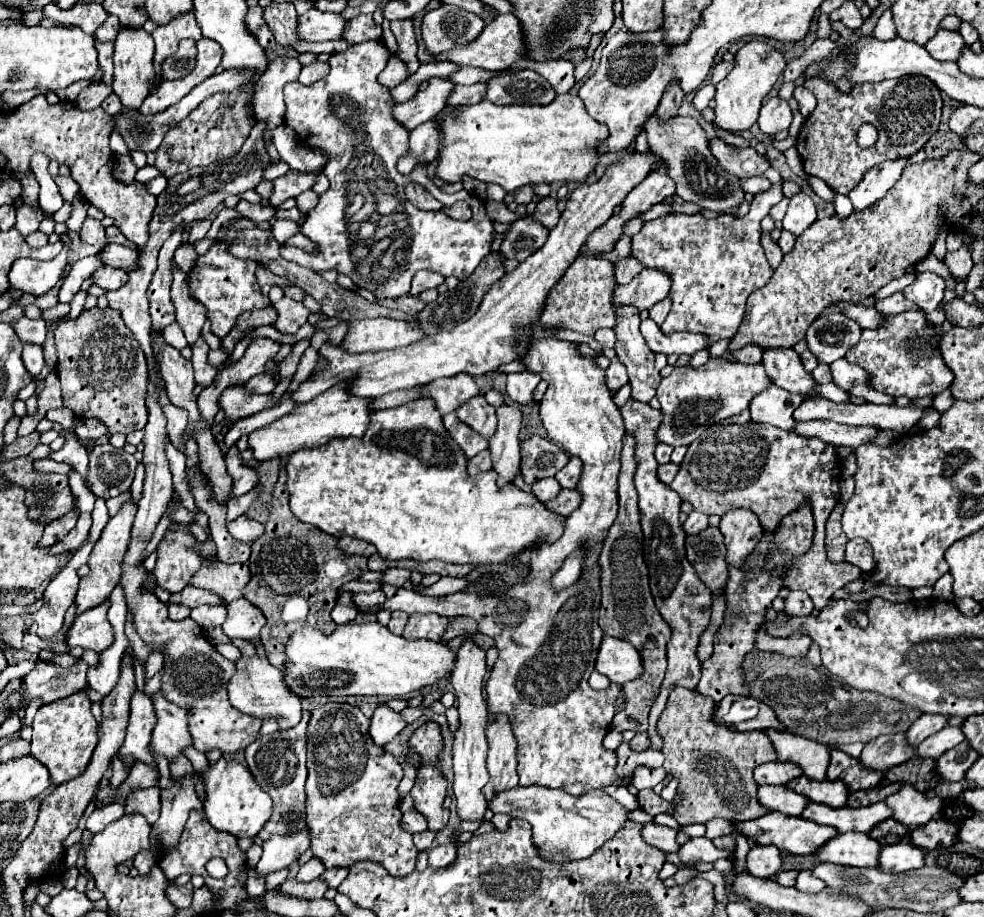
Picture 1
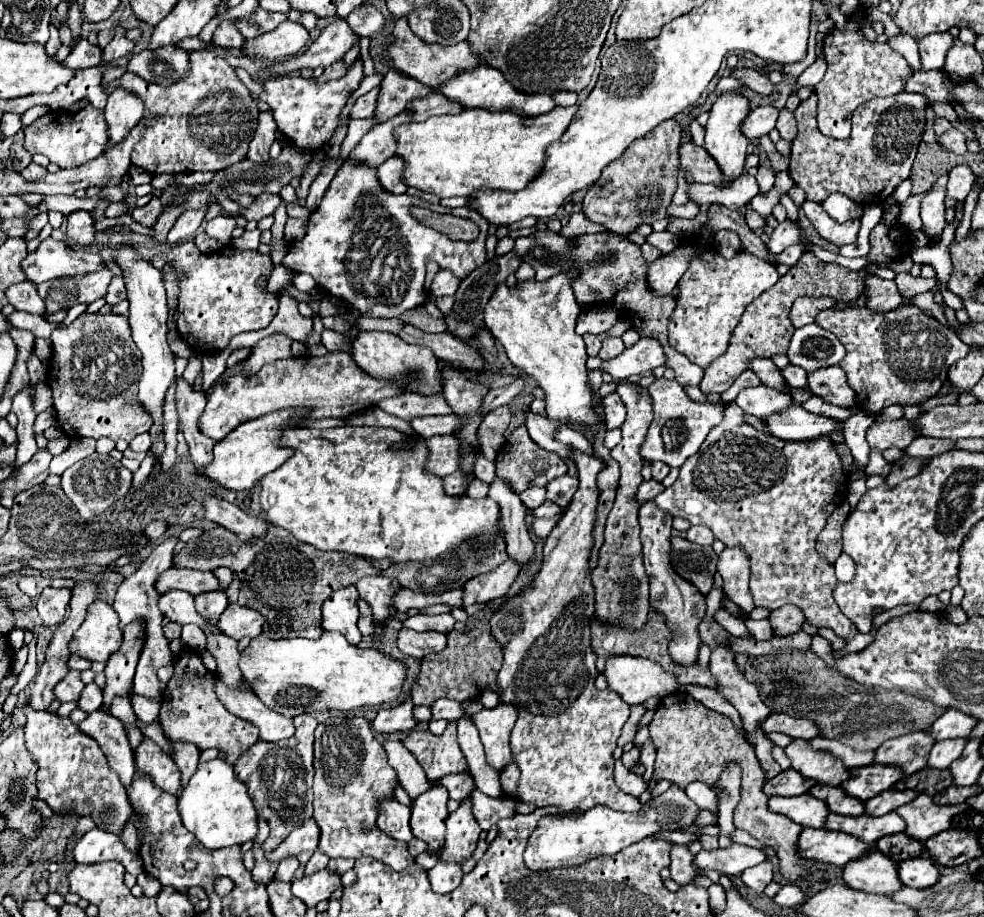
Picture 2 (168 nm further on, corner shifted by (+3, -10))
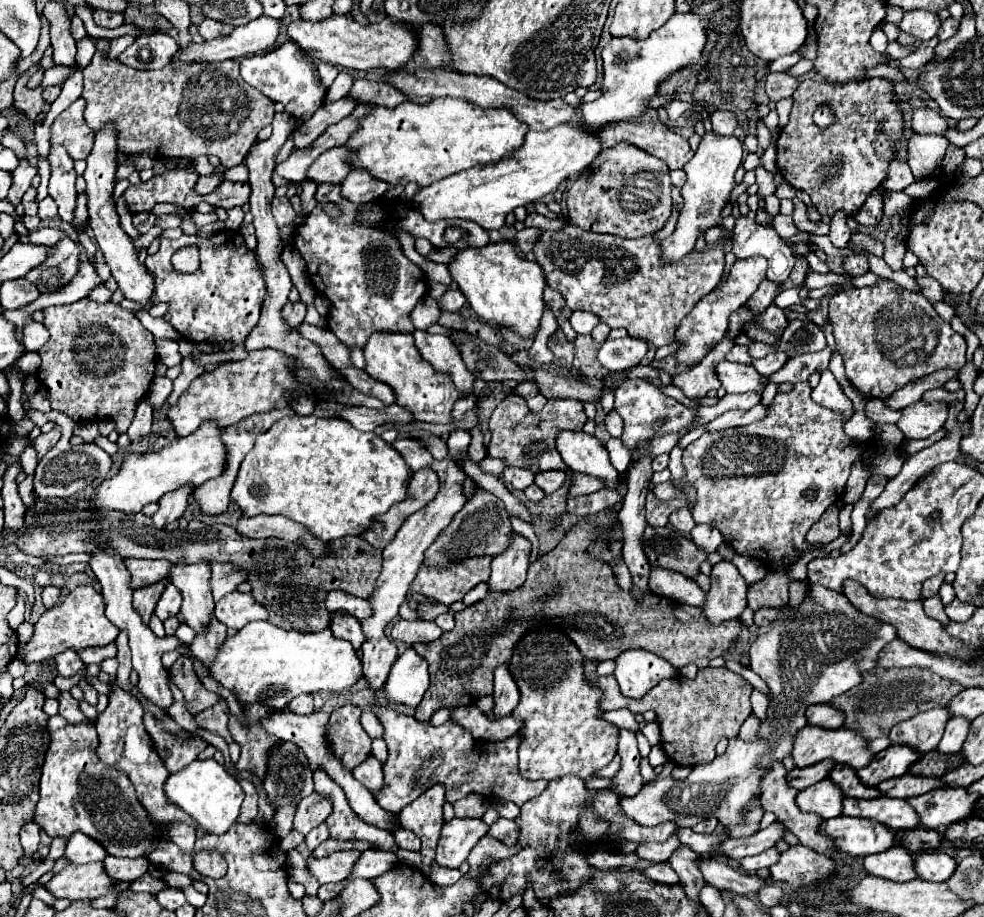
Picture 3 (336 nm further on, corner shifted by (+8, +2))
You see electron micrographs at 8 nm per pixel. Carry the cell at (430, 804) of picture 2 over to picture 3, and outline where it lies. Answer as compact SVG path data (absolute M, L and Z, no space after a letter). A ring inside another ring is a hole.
M437 783L431 789L427 789L421 797L417 797L413 803L403 807L399 813L401 827L413 831L421 839L421 855L423 855L421 873L425 873L425 867L429 867L429 863L435 859L435 847L437 847L437 839L439 839L439 829L443 823L443 803L445 803L445 787L441 783Z

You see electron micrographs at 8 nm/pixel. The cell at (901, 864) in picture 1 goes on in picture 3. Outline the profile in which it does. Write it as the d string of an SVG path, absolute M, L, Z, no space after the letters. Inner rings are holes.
M917 853L913 855L913 869L923 881L945 881L955 869L955 861L945 853Z

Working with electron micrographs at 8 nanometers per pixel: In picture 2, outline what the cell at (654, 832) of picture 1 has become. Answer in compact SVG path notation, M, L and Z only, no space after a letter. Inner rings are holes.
M674 845L670 853L670 875L678 885L692 883L698 875L702 875L702 869L694 867L694 855L688 851L688 847Z

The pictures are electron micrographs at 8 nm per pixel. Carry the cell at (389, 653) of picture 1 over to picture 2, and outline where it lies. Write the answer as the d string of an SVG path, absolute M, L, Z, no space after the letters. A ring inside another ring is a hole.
M324 631L318 641L312 639L268 639L258 635L242 651L238 663L244 679L258 699L272 711L296 717L320 709L348 711L366 705L384 705L400 695L406 667L400 661L376 651L354 647L342 633Z

